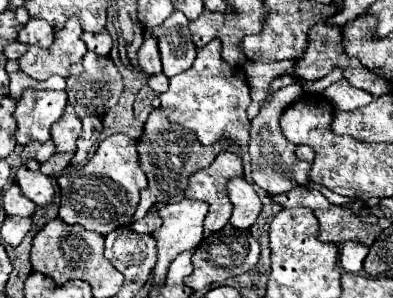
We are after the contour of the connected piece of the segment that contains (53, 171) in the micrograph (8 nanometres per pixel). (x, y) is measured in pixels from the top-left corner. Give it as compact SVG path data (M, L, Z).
M54 153L48 161L44 161L44 163L40 165L40 171L42 171L44 175L48 175L48 177L58 177L58 175L68 167L72 155L74 155L74 153Z

